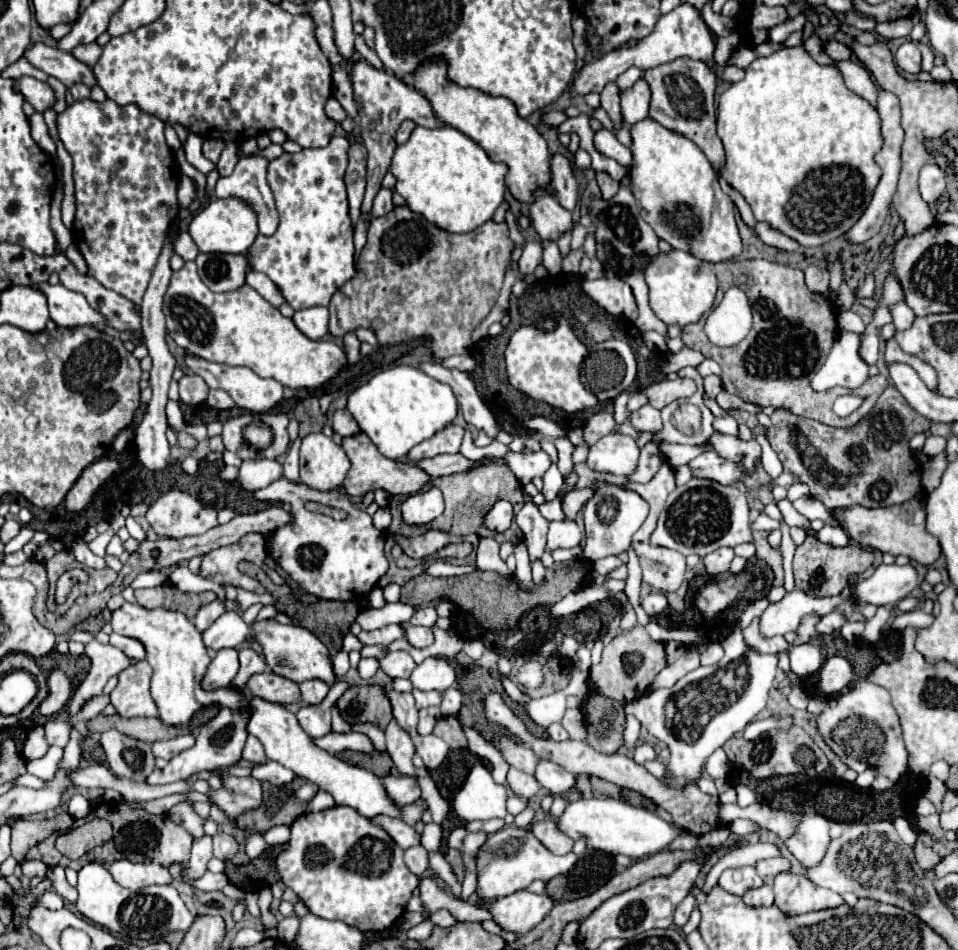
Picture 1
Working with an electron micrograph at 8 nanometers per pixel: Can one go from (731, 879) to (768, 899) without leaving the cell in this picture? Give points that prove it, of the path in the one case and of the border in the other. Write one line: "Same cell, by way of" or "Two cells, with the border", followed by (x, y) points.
Two cells, with the border (741, 897), (744, 896), (744, 894), (746, 894), (748, 890), (754, 888), (761, 888), (767, 881)

